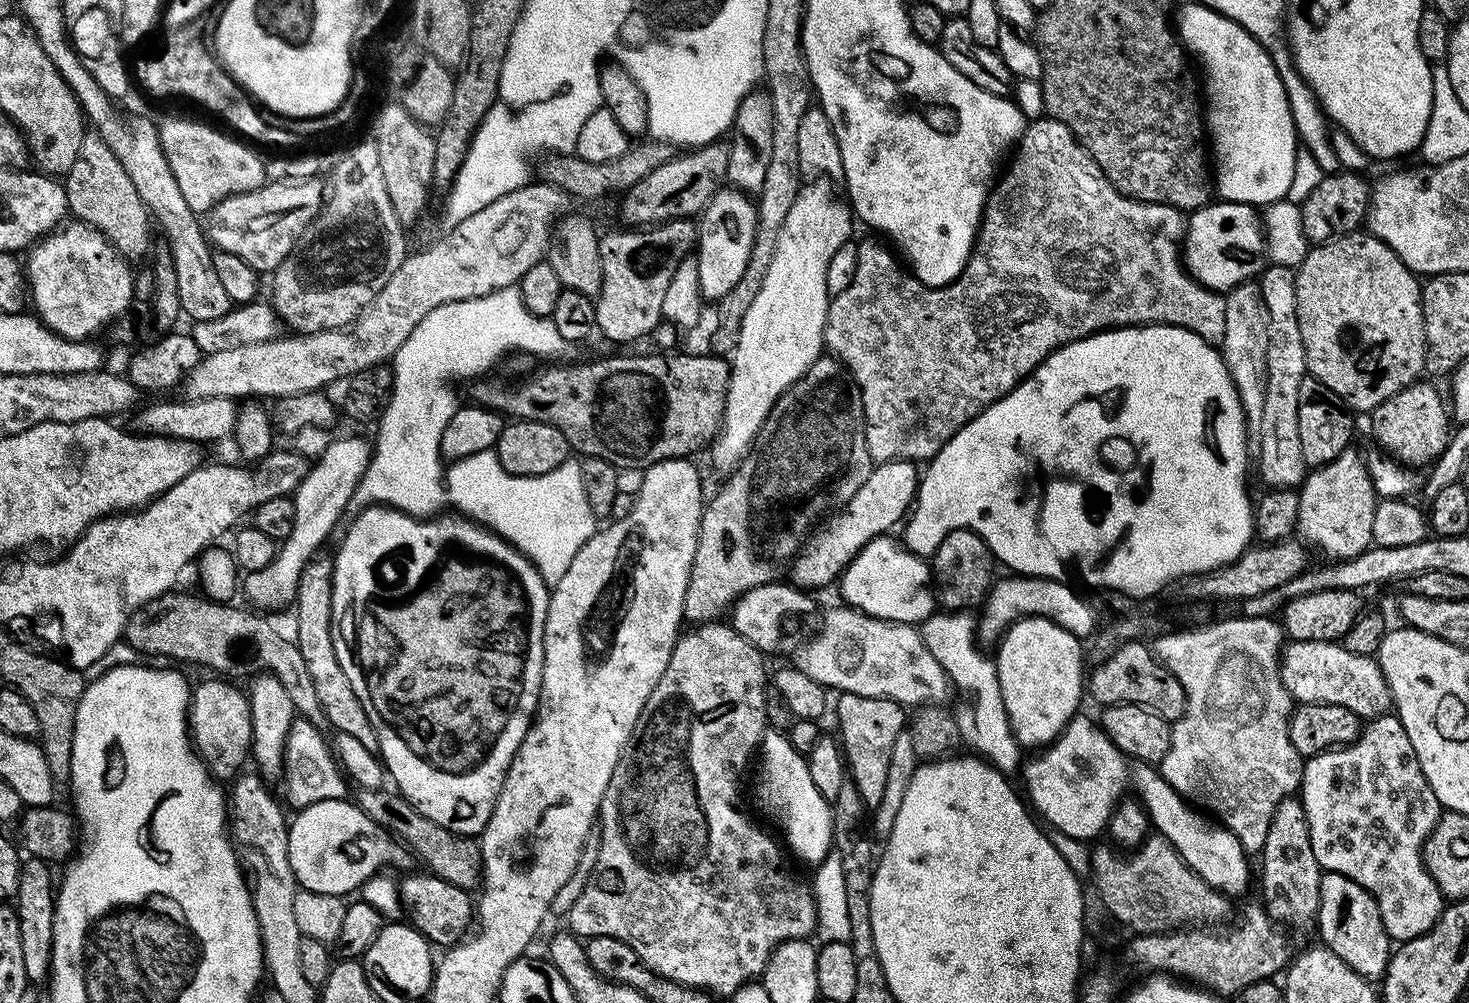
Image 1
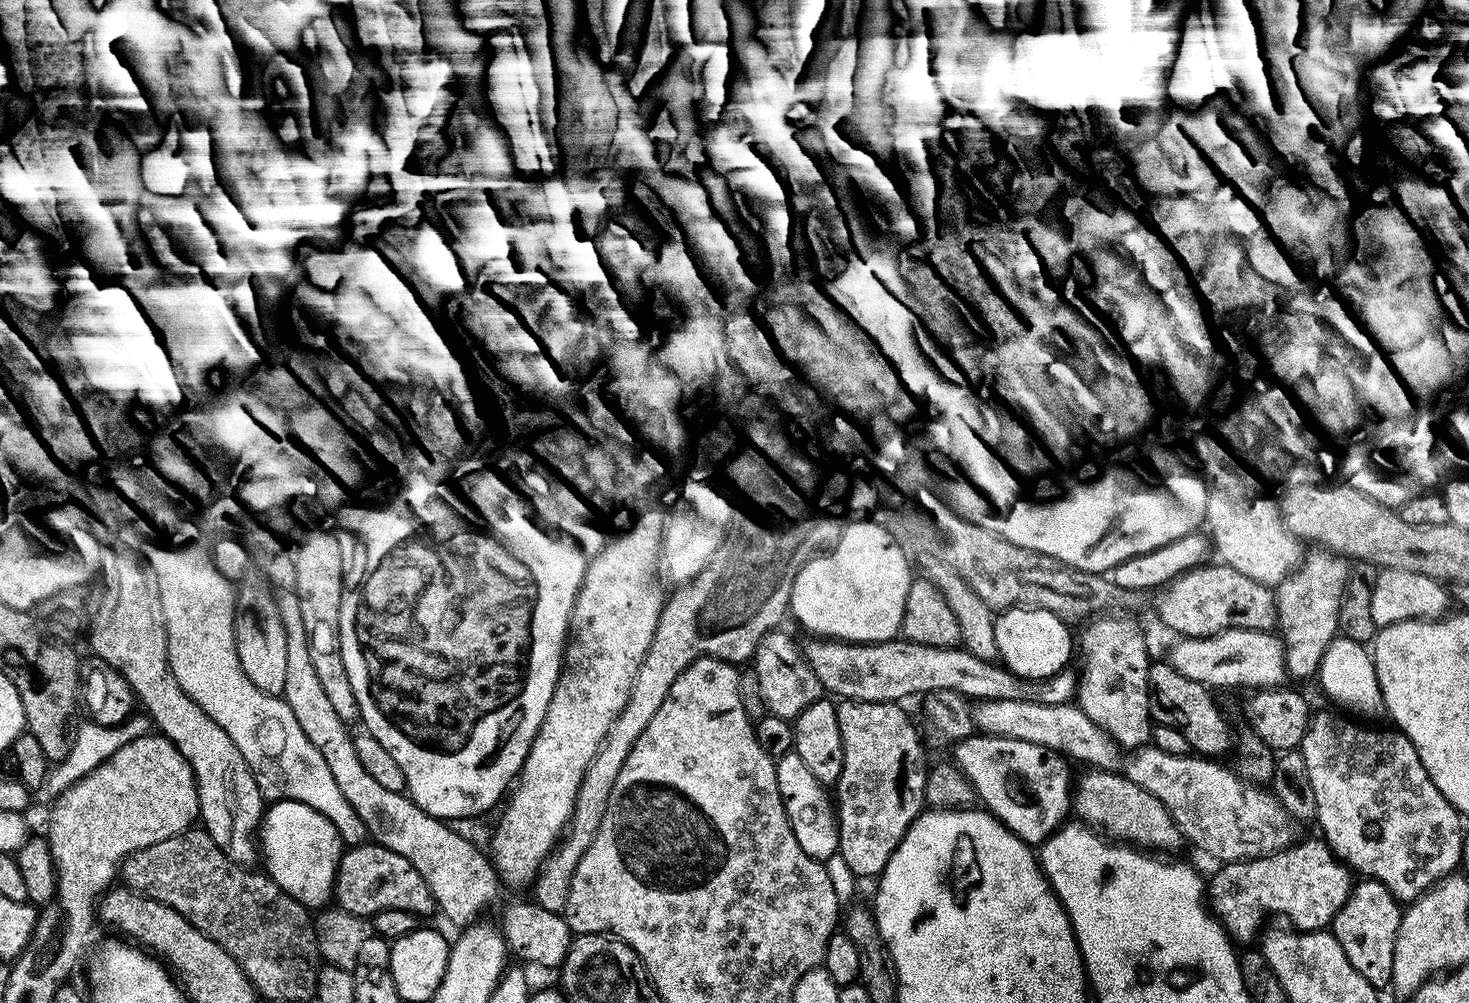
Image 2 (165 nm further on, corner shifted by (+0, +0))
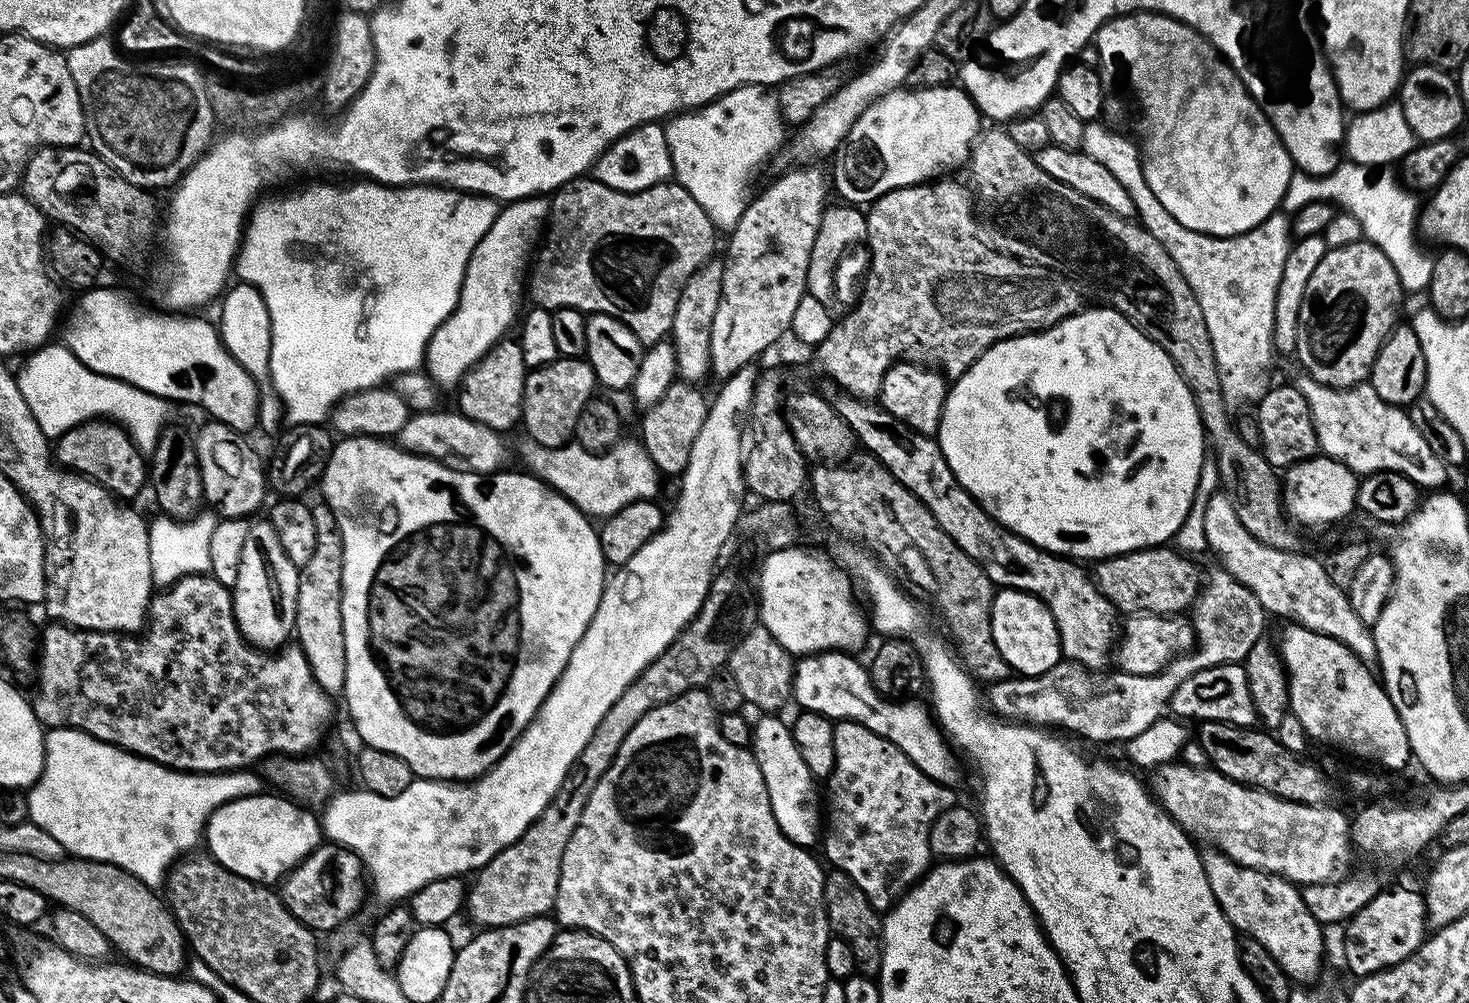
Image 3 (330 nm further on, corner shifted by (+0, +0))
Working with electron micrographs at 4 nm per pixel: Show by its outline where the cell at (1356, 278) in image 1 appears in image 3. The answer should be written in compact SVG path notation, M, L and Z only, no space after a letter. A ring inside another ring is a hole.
M1369 240L1329 248L1318 262L1298 314L1298 342L1294 353L1303 371L1326 387L1347 389L1371 377L1372 363L1396 327L1400 303L1406 299L1390 258Z

